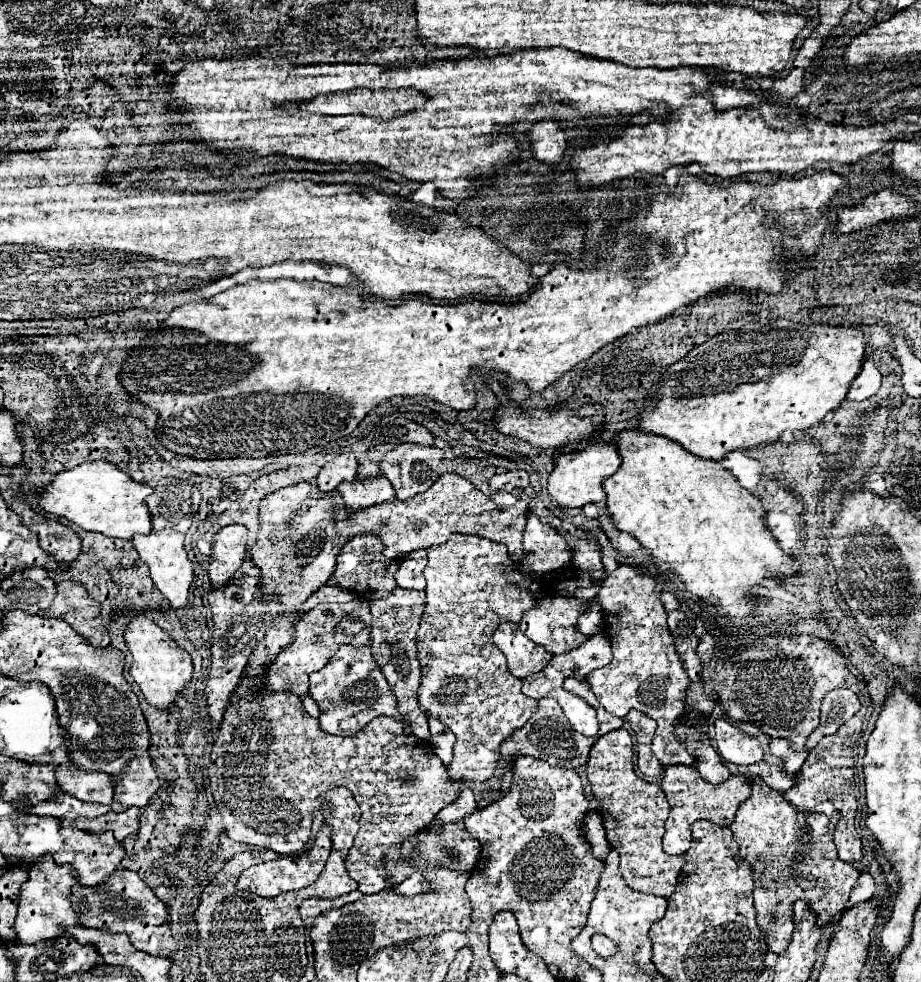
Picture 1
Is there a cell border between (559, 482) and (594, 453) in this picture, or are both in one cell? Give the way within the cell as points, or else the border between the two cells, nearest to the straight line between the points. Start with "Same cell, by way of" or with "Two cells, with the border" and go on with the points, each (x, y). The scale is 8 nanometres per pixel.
Same cell, by way of (568, 482)

